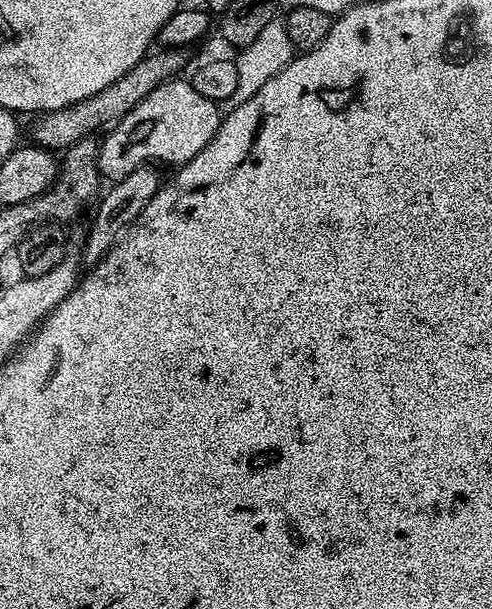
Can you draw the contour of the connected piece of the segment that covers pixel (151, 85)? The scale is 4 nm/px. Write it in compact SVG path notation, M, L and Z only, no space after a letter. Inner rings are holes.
M168 48L165 50L154 50L147 55L145 60L136 62L124 78L112 82L104 90L87 100L76 102L67 108L61 108L55 112L48 112L37 117L38 125L34 128L33 143L37 147L47 150L69 149L70 145L78 140L85 140L95 135L97 128L105 129L118 123L122 117L131 112L152 90L156 90L161 84L168 80L175 79L178 72L186 64L187 53L180 48ZM106 124L106 125L105 125Z

